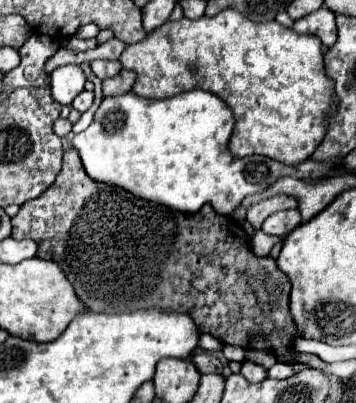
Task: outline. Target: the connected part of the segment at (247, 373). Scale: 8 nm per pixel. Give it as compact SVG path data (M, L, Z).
M242 362L242 370L240 374L248 380L248 382L262 382L266 378L266 368L252 364L252 362Z

